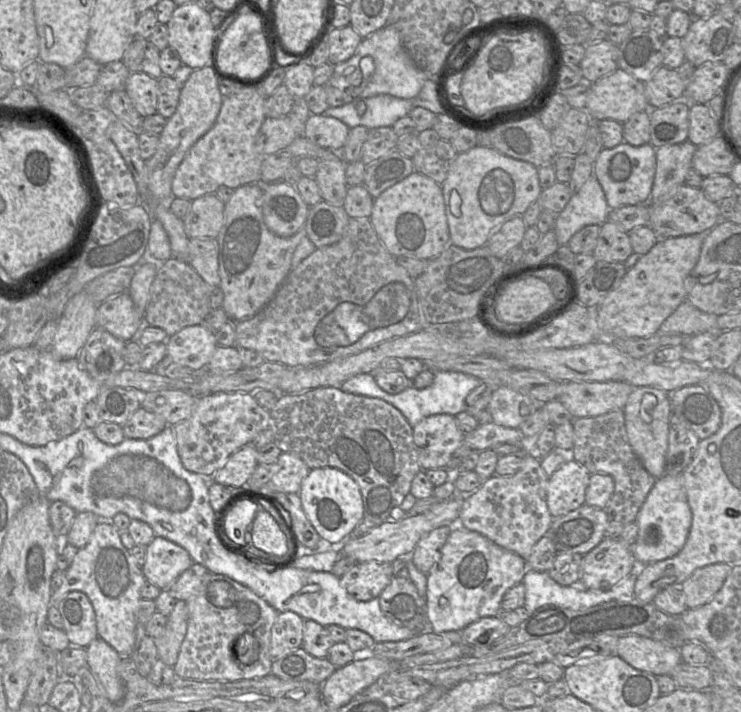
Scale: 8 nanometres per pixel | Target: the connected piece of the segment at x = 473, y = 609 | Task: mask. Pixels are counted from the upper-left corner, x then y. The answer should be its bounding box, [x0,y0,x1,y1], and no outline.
[426,526,526,633]

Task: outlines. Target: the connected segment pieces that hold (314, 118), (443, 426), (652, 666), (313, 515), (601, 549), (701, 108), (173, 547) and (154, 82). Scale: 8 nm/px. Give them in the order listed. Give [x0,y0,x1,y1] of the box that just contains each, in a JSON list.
[[303,114,350,150],[413,414,464,469],[616,635,682,676],[299,468,364,546],[579,538,635,591],[688,103,717,146],[141,536,193,590],[124,72,158,118]]

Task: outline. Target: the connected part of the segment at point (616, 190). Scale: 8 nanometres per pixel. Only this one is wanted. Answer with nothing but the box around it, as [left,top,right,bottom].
[594,141,656,206]

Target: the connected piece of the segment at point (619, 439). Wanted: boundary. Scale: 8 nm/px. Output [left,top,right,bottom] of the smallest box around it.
[572,409,656,526]

